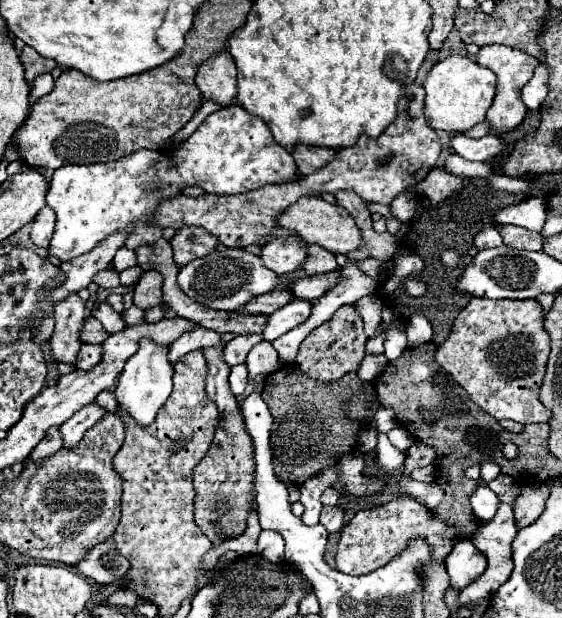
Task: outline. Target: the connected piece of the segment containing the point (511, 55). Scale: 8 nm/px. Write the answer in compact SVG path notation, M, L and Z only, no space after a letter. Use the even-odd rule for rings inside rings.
M490 44L490 46L482 46L478 50L476 62L480 66L490 68L496 74L496 98L494 98L494 104L490 106L488 114L486 114L486 120L490 122L490 132L492 134L502 134L502 132L508 132L508 130L516 128L516 124L520 124L526 116L526 108L520 100L520 88L532 78L532 72L534 72L538 60L534 56L524 54L524 52L520 52L516 48L510 48L510 46Z

